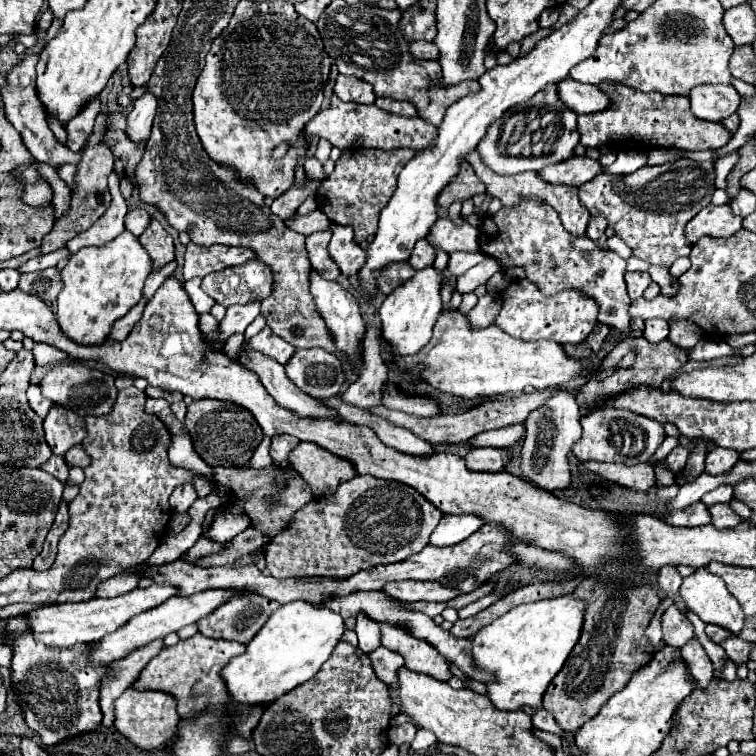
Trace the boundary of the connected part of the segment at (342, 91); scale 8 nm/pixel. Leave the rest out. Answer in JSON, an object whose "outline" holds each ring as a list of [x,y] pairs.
{"outline":[[[338,76],[334,94],[344,102],[356,102],[356,104],[374,104],[376,96],[372,92],[372,86],[364,80],[356,80],[350,76]]]}

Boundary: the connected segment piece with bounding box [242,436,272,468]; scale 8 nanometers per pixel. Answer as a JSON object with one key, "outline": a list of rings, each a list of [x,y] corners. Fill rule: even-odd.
{"outline":[[[266,436],[266,438],[260,442],[260,446],[256,448],[254,456],[250,458],[250,462],[244,464],[242,468],[266,468],[268,464],[272,464],[272,458],[270,458],[268,452],[270,452],[270,438]]]}

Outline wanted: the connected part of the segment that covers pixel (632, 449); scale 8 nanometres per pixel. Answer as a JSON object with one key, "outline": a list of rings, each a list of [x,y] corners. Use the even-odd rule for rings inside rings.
{"outline":[[[596,410],[588,416],[582,416],[582,436],[574,442],[574,456],[578,460],[596,460],[596,462],[620,462],[626,466],[634,466],[640,462],[648,462],[656,448],[666,438],[664,426],[656,420],[636,416],[628,410]]]}

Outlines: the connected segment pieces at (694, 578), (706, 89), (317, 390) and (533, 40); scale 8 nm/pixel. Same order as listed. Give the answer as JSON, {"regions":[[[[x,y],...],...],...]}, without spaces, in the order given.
{"regions":[[[[708,568],[696,570],[692,576],[684,578],[680,588],[680,598],[686,608],[694,610],[702,622],[726,628],[730,634],[738,636],[744,628],[744,612],[726,590],[724,580],[710,574]]],[[[730,84],[696,86],[690,92],[690,102],[696,118],[720,122],[738,110],[740,94]]],[[[322,348],[296,350],[290,364],[286,364],[286,376],[314,398],[332,398],[344,384],[342,362]]],[[[546,28],[546,30],[536,30],[534,34],[528,34],[524,40],[522,40],[522,50],[520,50],[520,56],[524,56],[526,52],[530,52],[530,48],[534,48],[542,38],[550,36],[554,30],[552,28]]]]}

